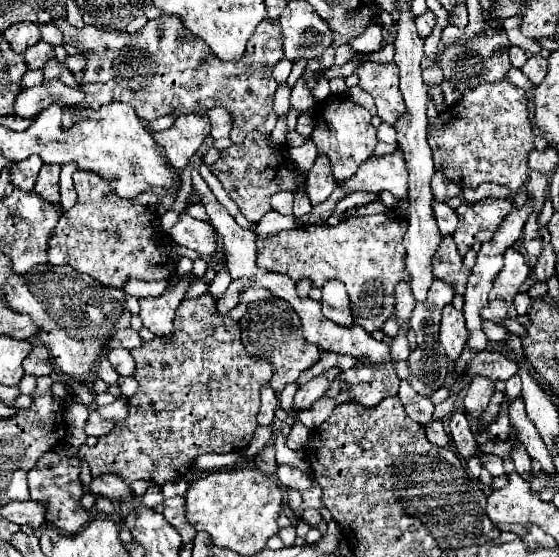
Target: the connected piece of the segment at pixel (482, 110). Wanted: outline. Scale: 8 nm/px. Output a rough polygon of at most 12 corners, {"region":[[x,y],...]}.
{"region":[[466,90],[428,124],[434,168],[512,194],[534,150],[524,90]]}

